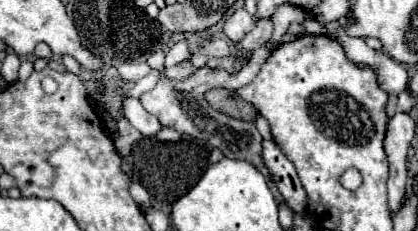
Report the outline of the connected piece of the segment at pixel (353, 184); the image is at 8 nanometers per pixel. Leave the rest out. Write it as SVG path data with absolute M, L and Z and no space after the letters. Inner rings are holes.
M349 168L349 170L343 174L341 184L343 184L345 188L359 188L359 186L361 186L361 174L359 174L359 170L357 170L357 168Z

